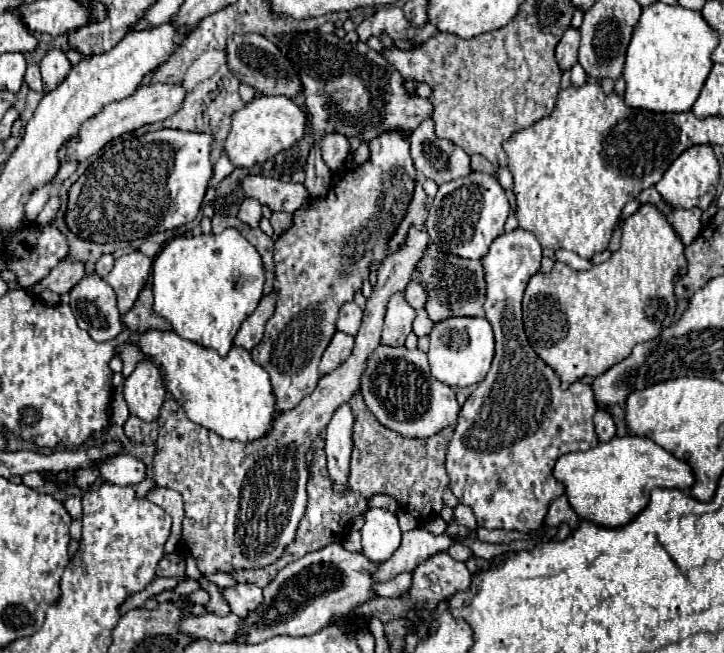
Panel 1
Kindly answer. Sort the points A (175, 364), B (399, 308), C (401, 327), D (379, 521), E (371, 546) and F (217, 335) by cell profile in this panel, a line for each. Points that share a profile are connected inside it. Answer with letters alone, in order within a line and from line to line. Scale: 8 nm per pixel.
A
B C
D E
F

